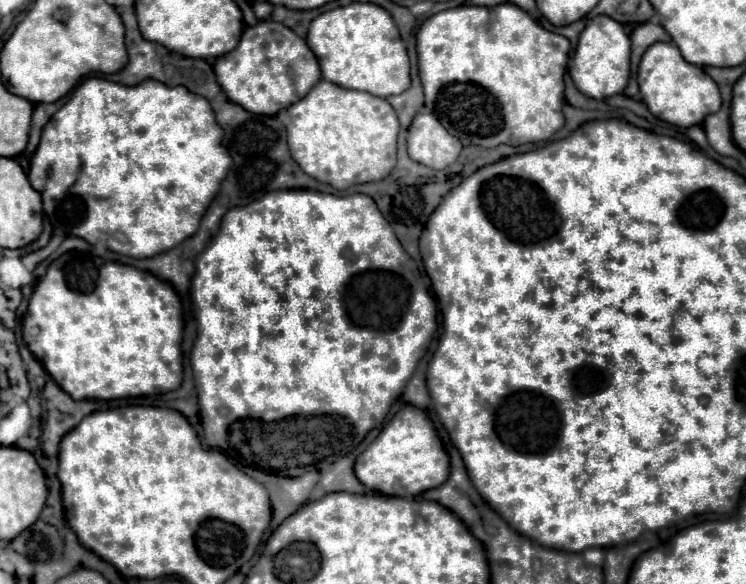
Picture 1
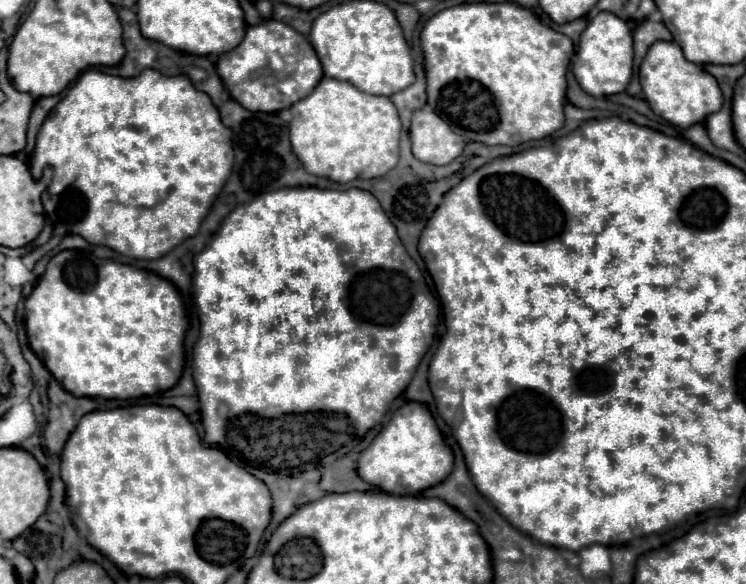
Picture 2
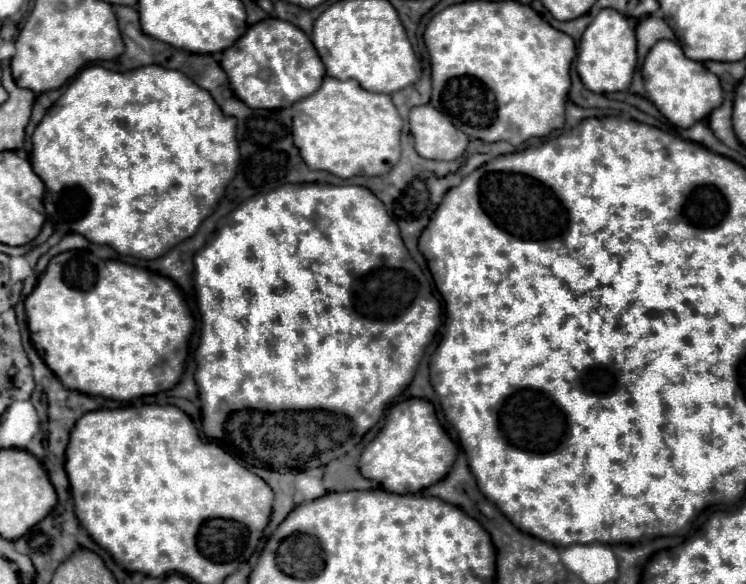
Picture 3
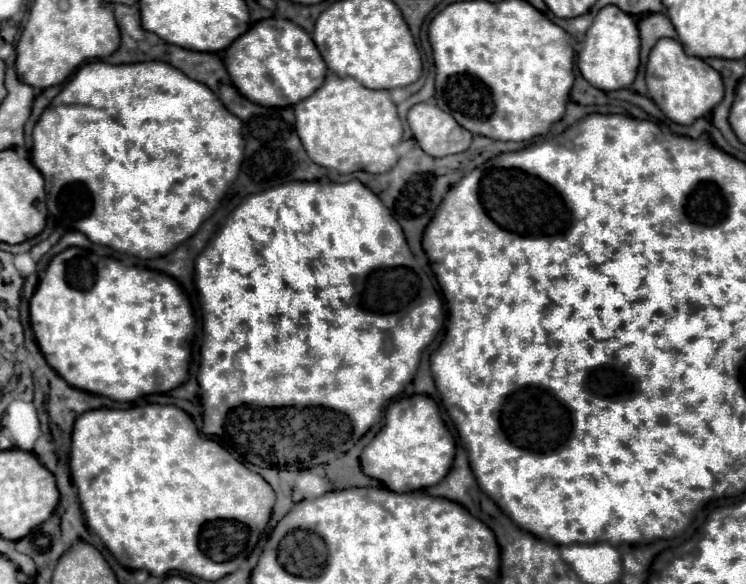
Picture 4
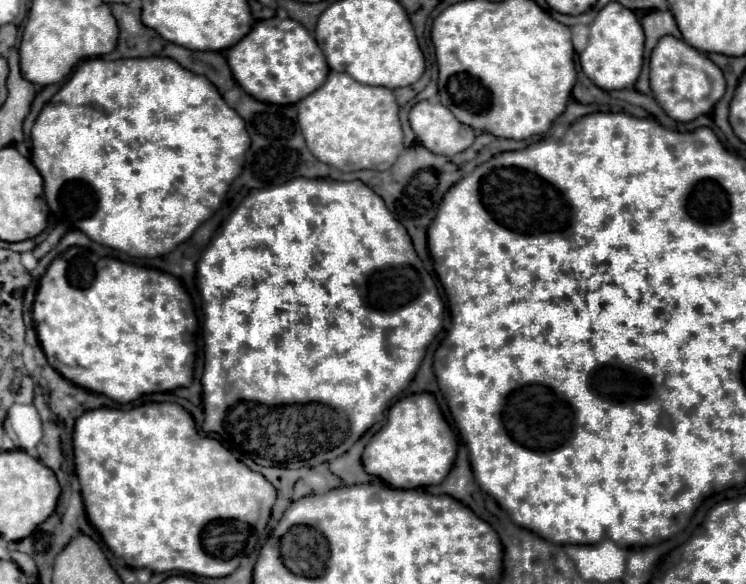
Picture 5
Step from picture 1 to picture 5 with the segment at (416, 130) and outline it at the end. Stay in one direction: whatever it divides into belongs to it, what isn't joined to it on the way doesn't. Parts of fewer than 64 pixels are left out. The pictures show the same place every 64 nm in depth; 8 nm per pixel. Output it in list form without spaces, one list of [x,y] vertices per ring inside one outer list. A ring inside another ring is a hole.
[[[422,100],[410,110],[410,126],[430,152],[444,156],[466,150],[476,138],[470,126],[460,124],[448,108],[430,100]]]

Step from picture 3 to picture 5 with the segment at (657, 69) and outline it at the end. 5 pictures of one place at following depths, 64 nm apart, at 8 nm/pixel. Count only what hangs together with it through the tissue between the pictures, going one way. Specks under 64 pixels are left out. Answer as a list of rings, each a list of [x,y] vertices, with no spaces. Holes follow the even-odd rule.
[[[664,36],[650,56],[650,86],[654,98],[670,118],[678,122],[690,122],[700,114],[712,112],[714,104],[726,90],[726,80],[722,70],[704,52],[688,46],[684,40]]]

